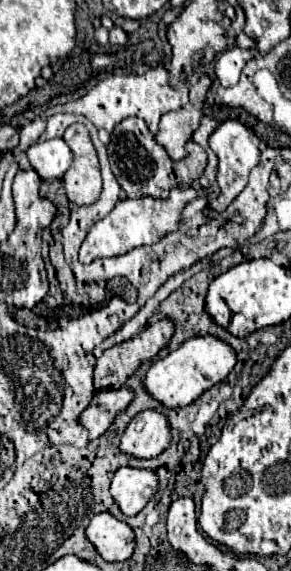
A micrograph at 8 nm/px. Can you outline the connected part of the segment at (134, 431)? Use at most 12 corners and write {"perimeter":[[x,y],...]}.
{"perimeter":[[156,410],[132,418],[120,448],[154,458],[172,442],[168,418]]}

